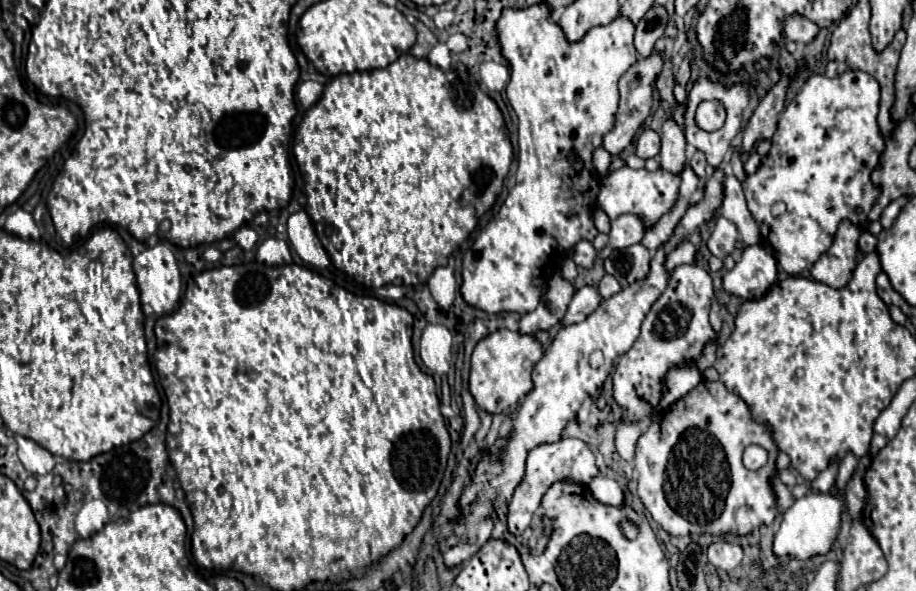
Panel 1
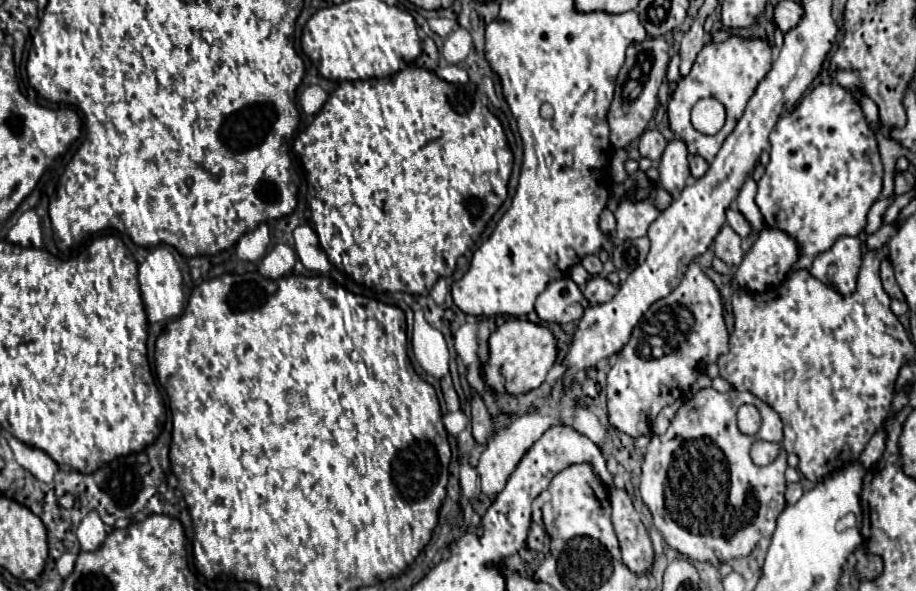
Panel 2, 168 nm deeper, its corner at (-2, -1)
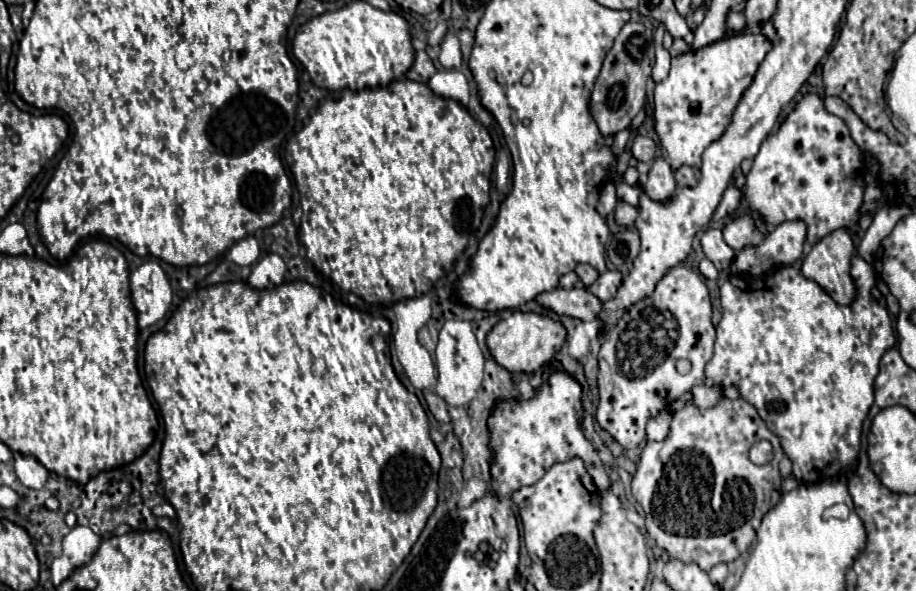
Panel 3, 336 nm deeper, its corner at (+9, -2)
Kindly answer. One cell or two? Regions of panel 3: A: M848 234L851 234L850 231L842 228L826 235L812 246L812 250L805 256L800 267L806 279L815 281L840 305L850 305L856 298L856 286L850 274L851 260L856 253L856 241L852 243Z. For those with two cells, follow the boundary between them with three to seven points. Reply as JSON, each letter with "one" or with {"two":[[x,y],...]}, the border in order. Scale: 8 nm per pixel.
{"A":"one"}

